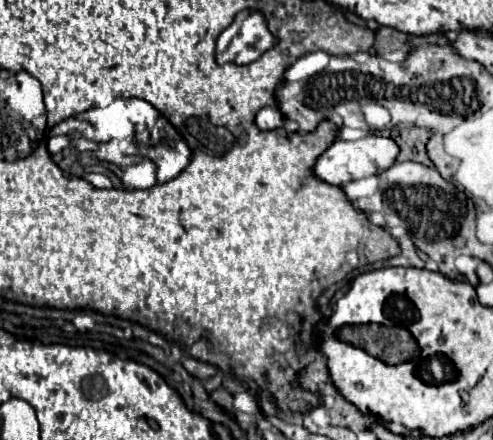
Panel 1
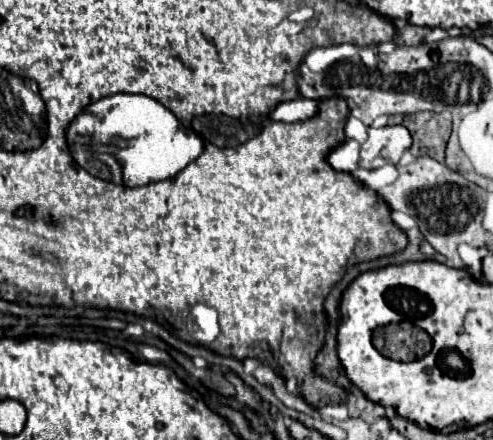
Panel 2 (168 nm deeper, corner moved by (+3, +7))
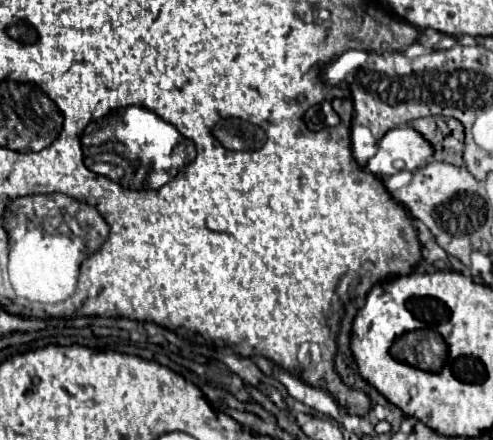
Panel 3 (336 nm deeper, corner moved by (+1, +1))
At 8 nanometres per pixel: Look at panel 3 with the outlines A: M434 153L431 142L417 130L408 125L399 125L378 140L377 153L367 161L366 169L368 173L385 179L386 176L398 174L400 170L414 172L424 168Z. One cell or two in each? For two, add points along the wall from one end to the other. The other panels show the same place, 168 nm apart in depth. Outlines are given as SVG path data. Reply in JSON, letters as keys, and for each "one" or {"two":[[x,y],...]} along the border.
{"A":"one"}

